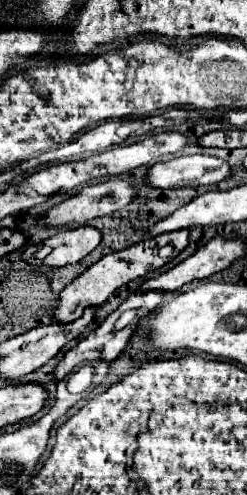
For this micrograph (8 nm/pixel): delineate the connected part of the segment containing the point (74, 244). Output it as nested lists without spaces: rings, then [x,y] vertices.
[[[85,225],[71,231],[59,231],[57,235],[49,237],[45,245],[49,245],[53,251],[43,261],[33,261],[31,253],[25,253],[23,257],[27,263],[33,263],[33,265],[65,267],[87,257],[99,245],[99,241],[101,241],[101,231],[91,225]]]

